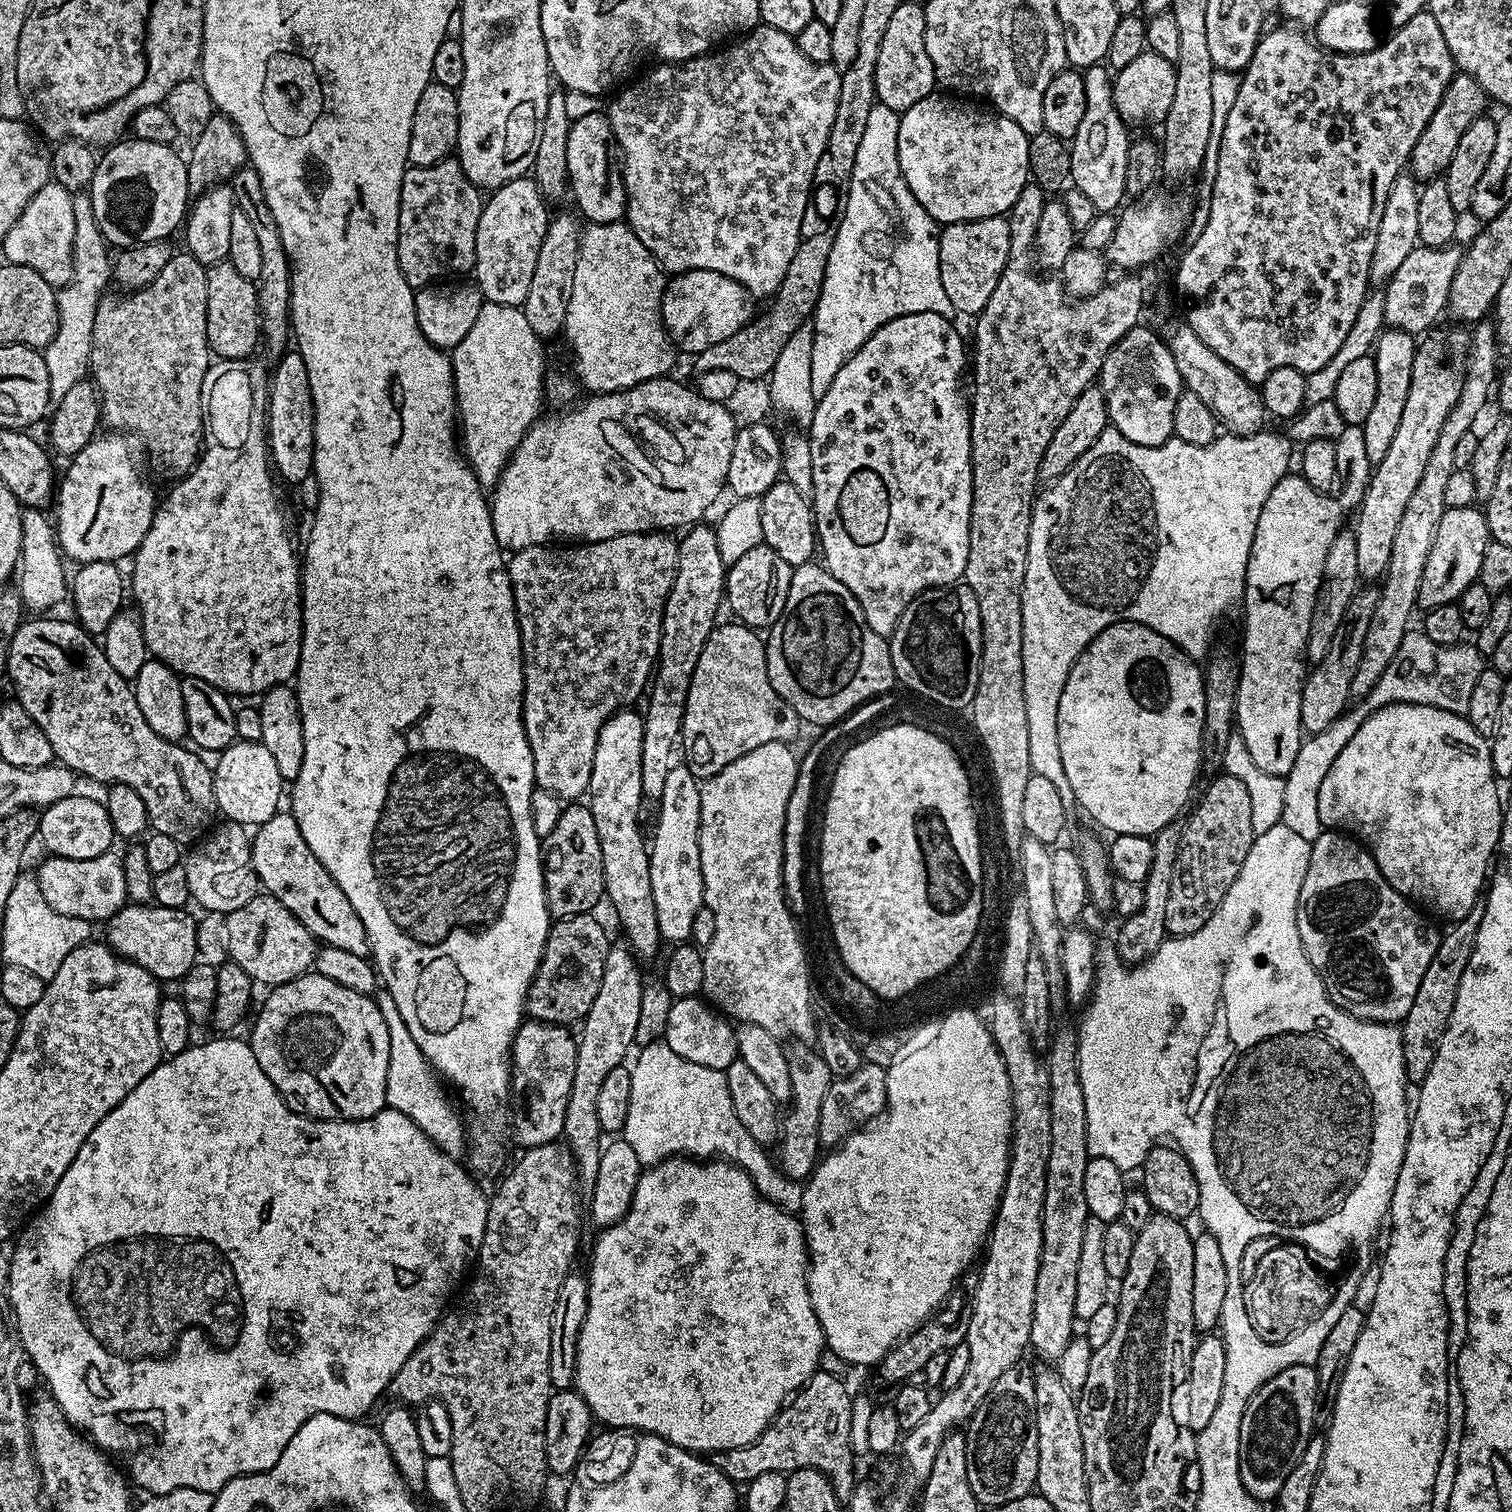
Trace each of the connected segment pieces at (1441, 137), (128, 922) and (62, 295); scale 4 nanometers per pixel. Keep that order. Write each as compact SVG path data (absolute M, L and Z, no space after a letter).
M1453 75L1447 90L1442 94L1442 102L1438 102L1438 110L1434 110L1430 122L1426 122L1426 130L1422 130L1418 142L1414 142L1414 150L1410 157L1410 172L1417 181L1434 180L1448 171L1450 158L1454 158L1454 150L1458 150L1462 134L1466 134L1466 126L1470 126L1470 122L1485 115L1484 104L1486 105L1484 91L1473 76Z
M125 903L106 921L106 943L118 956L142 966L157 981L183 980L197 963L197 917L184 908L162 908L151 903Z
M80 194L74 199L74 250L72 251L72 280L56 293L58 306L58 330L54 338L42 349L46 370L50 374L50 401L53 405L66 398L66 390L74 382L89 375L92 363L92 335L94 334L94 314L98 314L100 300L109 291L108 280L113 279L113 257L108 257L110 245L100 232L94 218L92 201Z

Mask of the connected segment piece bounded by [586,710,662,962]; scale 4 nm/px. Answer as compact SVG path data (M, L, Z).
M621 710L608 717L600 731L600 741L594 754L594 770L590 770L590 782L586 793L586 806L594 814L594 830L598 830L598 842L602 846L602 870L607 903L612 903L620 924L624 927L623 939L633 955L641 961L652 960L662 947L658 930L658 914L654 914L654 898L650 890L649 849L646 836L640 833L640 804L645 803L642 790L642 734L644 718L639 711Z

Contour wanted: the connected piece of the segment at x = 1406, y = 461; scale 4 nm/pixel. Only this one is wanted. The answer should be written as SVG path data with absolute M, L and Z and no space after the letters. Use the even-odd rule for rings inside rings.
M1464 326L1440 327L1433 327L1416 345L1414 374L1406 394L1406 407L1402 410L1402 422L1398 422L1398 431L1394 434L1394 442L1390 442L1390 450L1386 450L1386 458L1375 465L1372 481L1368 483L1364 500L1355 513L1358 574L1364 582L1379 581L1388 571L1394 534L1398 522L1402 522L1406 502L1410 502L1410 494L1414 494L1422 470L1426 470L1430 450L1434 450L1434 442L1438 442L1438 434L1442 434L1446 414L1450 414L1458 402L1458 394L1462 394L1462 382L1468 372L1470 332Z

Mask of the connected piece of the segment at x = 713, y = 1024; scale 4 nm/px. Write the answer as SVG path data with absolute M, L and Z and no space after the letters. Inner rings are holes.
M687 996L681 1000L673 999L671 1003L664 1020L664 1043L678 1054L678 1058L686 1058L686 1062L727 1071L739 1055L735 1027L701 997Z

